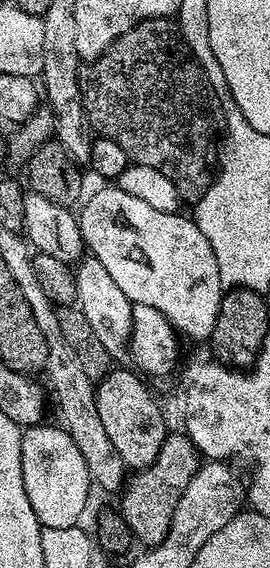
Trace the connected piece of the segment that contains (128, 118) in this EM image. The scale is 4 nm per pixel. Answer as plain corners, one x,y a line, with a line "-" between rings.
159,16
126,30
100,59
91,61
81,71
80,86
88,124
99,135
118,142
131,163
150,166
150,170
166,174
166,178
174,182
181,201
198,201
210,190
222,155
224,111
204,67
193,56
181,25
175,19

